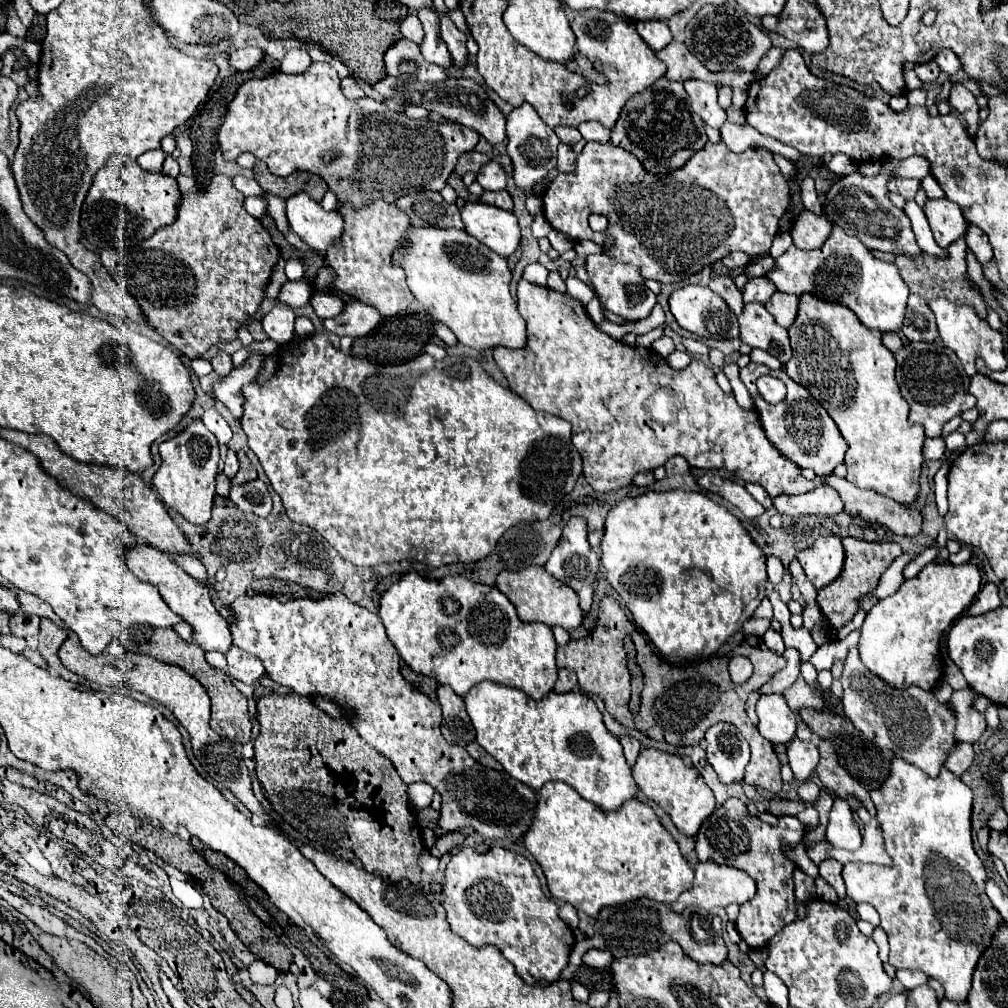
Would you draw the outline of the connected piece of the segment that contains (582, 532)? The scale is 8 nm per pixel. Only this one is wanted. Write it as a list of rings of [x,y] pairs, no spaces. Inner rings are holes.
[[[574,516],[564,524],[560,542],[546,562],[546,570],[576,592],[594,582],[598,558],[590,550],[588,526],[584,518]]]

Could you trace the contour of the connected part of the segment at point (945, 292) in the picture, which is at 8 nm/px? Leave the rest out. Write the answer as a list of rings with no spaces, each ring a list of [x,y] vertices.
[[[958,238],[958,240],[948,248],[948,254],[950,254],[948,260],[938,260],[938,258],[928,256],[928,254],[922,254],[922,256],[916,258],[916,260],[910,260],[910,258],[904,258],[904,256],[896,256],[894,264],[898,266],[900,276],[904,278],[904,282],[910,286],[910,292],[920,294],[924,300],[938,298],[938,296],[948,296],[950,300],[954,300],[954,302],[958,302],[958,304],[970,302],[974,308],[980,310],[980,314],[986,316],[986,306],[984,306],[984,302],[980,300],[980,296],[978,296],[978,294],[968,286],[968,282],[966,282],[966,242],[964,242],[964,238]]]

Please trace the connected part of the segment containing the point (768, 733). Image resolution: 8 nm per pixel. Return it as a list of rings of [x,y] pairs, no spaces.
[[[764,694],[756,704],[758,728],[772,744],[788,744],[794,738],[796,718],[782,694]]]

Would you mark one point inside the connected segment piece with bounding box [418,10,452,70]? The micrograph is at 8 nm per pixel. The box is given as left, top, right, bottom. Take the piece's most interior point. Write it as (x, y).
(433, 49)

